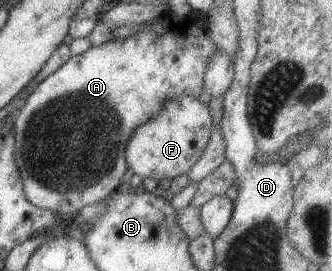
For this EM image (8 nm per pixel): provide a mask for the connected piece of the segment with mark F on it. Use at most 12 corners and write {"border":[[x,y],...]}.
{"border":[[172,97],[128,137],[129,174],[174,178],[203,153],[211,119]]}

